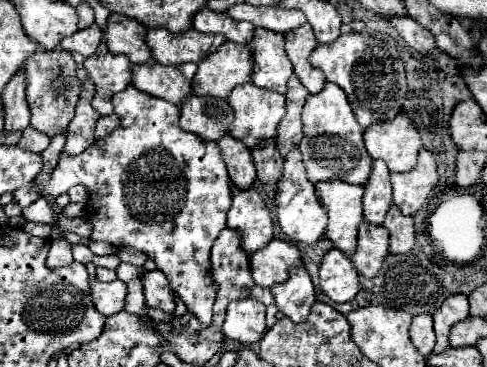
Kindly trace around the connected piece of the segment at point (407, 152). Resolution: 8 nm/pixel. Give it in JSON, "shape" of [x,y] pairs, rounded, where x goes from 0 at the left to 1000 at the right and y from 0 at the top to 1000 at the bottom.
{"shape":[[[815,311],[799,332],[762,338],[745,381],[762,431],[791,436],[803,469],[848,463],[856,447],[856,409],[869,398],[860,360],[832,311]]]}

